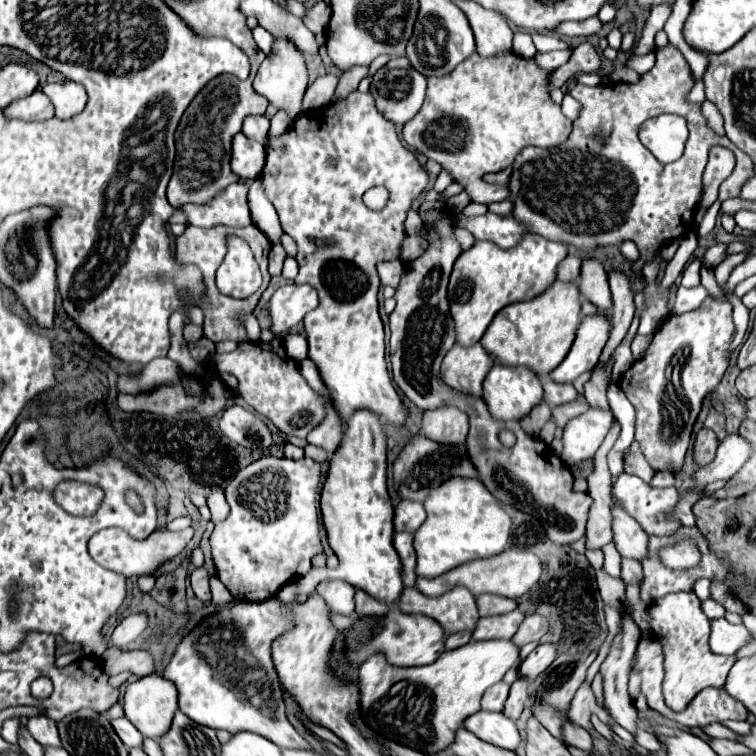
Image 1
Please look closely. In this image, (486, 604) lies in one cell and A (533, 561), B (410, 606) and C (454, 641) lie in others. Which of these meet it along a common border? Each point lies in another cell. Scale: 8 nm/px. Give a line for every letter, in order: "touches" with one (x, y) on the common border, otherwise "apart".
A: touches (496, 594)
B: touches (477, 607)
C: apart

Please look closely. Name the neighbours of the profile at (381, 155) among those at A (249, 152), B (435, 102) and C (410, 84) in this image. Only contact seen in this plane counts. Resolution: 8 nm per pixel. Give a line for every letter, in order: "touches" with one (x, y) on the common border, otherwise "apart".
A: touches (265, 160)
B: touches (404, 142)
C: touches (381, 113)

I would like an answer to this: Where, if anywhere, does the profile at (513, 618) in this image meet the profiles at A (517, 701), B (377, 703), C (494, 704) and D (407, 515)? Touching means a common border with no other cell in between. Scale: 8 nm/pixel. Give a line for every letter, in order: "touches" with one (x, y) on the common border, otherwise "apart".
A: apart
B: touches (492, 638)
C: apart
D: apart

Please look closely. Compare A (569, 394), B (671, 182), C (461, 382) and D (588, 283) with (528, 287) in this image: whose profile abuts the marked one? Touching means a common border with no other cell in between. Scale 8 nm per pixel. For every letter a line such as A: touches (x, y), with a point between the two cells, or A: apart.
A: apart
B: touches (549, 239)
C: touches (466, 345)
D: apart

